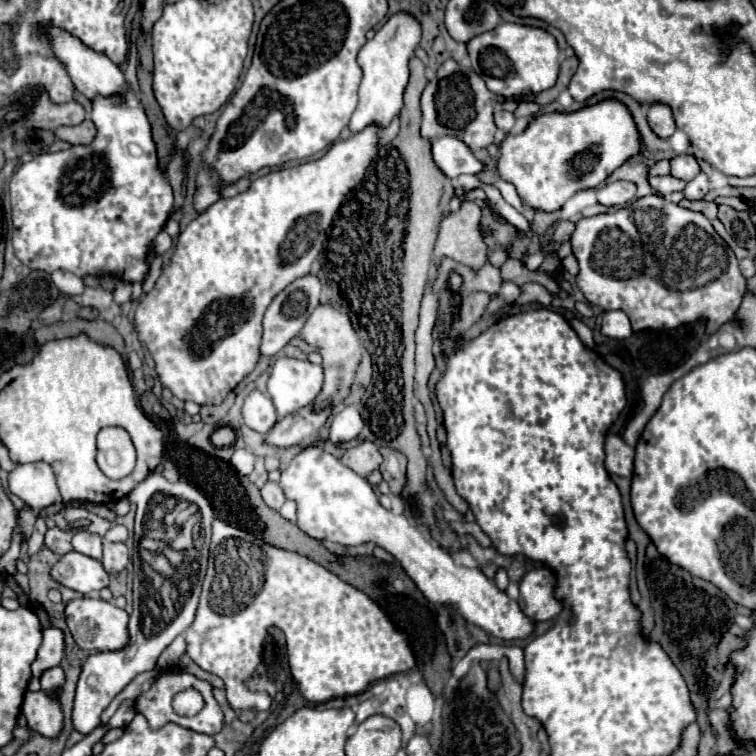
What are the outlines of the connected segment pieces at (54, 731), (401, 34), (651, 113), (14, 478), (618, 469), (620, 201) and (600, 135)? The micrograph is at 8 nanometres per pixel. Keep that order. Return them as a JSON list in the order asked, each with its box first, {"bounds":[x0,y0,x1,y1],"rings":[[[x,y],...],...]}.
[{"bounds":[22,689,64,739],"rings":[[[40,689],[38,693],[26,693],[22,713],[28,721],[28,727],[46,739],[56,739],[64,729],[64,715],[58,689]]]},{"bounds":[350,11,422,131],"rings":[[[398,11],[390,15],[390,19],[376,31],[372,41],[366,41],[366,45],[358,53],[358,65],[364,71],[364,79],[360,83],[360,101],[358,107],[350,119],[352,131],[362,131],[368,123],[378,123],[380,127],[386,127],[396,113],[402,109],[402,93],[408,83],[408,61],[418,47],[422,37],[420,21],[406,13]]]},{"bounds":[648,103,676,137],"rings":[[[652,103],[648,105],[648,123],[652,127],[652,131],[658,137],[670,137],[676,129],[674,117],[672,117],[672,109],[664,103]]]},{"bounds":[8,461,60,513],"rings":[[[44,461],[16,465],[8,475],[8,489],[36,513],[52,505],[60,497],[56,475]]]},{"bounds":[604,435,634,477],"rings":[[[608,435],[604,441],[604,467],[612,475],[630,477],[632,475],[632,463],[634,463],[634,449],[628,447],[620,435]]]},{"bounds":[596,181,636,207],"rings":[[[614,181],[596,189],[598,203],[614,205],[614,207],[628,205],[634,199],[634,193],[636,193],[636,185],[632,185],[630,181]]]},{"bounds":[496,99,644,213],"rings":[[[602,99],[594,105],[588,105],[572,113],[554,111],[554,113],[536,115],[522,133],[506,135],[502,139],[496,167],[498,167],[500,179],[512,183],[520,199],[528,207],[554,213],[562,209],[564,203],[570,197],[574,197],[578,191],[602,185],[620,165],[624,165],[624,161],[628,161],[628,157],[634,157],[636,153],[642,153],[642,151],[644,151],[644,143],[630,109],[618,99]]]}]

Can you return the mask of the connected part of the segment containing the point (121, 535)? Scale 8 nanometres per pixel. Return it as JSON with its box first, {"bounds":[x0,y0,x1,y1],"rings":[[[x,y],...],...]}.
{"bounds":[104,525,128,543],"rings":[[[112,525],[110,531],[104,535],[104,539],[106,539],[106,541],[114,541],[114,543],[126,541],[126,539],[128,539],[128,531],[126,531],[124,525]]]}

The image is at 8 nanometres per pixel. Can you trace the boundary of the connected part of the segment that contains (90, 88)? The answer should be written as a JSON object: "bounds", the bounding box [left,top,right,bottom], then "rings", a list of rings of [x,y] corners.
{"bounds":[42,29,126,101],"rings":[[[42,29],[42,33],[52,37],[52,47],[54,47],[56,57],[66,65],[66,69],[68,69],[68,73],[72,77],[72,83],[76,85],[76,89],[80,93],[84,93],[90,101],[96,95],[112,97],[112,93],[124,93],[126,81],[122,77],[122,71],[106,55],[100,55],[100,53],[88,49],[84,43],[80,43],[76,37],[72,37],[66,31],[60,31],[60,29]]]}

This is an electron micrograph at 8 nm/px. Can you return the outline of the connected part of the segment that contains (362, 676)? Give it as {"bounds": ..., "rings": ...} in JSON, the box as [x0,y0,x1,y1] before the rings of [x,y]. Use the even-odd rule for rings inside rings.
{"bounds":[186,519,414,707],"rings":[[[216,519],[214,521],[214,533],[212,533],[212,543],[210,543],[210,561],[208,561],[208,573],[206,573],[206,579],[204,579],[204,585],[202,585],[202,595],[200,595],[200,603],[198,603],[198,611],[196,611],[196,619],[194,623],[186,629],[186,653],[190,655],[190,659],[204,671],[210,671],[214,675],[218,675],[222,681],[224,681],[224,687],[226,687],[226,699],[228,703],[266,703],[266,707],[270,707],[270,697],[266,693],[252,693],[248,687],[246,687],[246,681],[254,677],[256,673],[256,667],[260,665],[262,661],[262,645],[264,645],[264,639],[268,635],[268,629],[270,627],[277,627],[284,631],[286,635],[286,647],[288,647],[288,663],[290,663],[290,671],[292,671],[292,677],[294,681],[298,683],[298,689],[302,691],[302,695],[310,701],[310,703],[324,703],[324,701],[330,701],[332,697],[344,697],[344,695],[358,695],[362,693],[368,685],[372,685],[374,681],[378,679],[384,679],[388,675],[394,675],[394,673],[404,673],[404,671],[410,671],[414,667],[414,653],[406,641],[404,633],[400,633],[394,623],[388,619],[388,615],[378,607],[378,603],[374,603],[364,591],[356,589],[354,585],[342,581],[340,577],[336,577],[334,573],[331,573],[324,567],[310,561],[308,557],[302,557],[298,553],[292,553],[292,551],[286,551],[286,549],[276,549],[274,545],[268,545],[266,541],[256,541],[256,537],[252,537],[252,533],[244,533],[242,529],[236,529],[232,525],[224,525],[224,521]]]}

